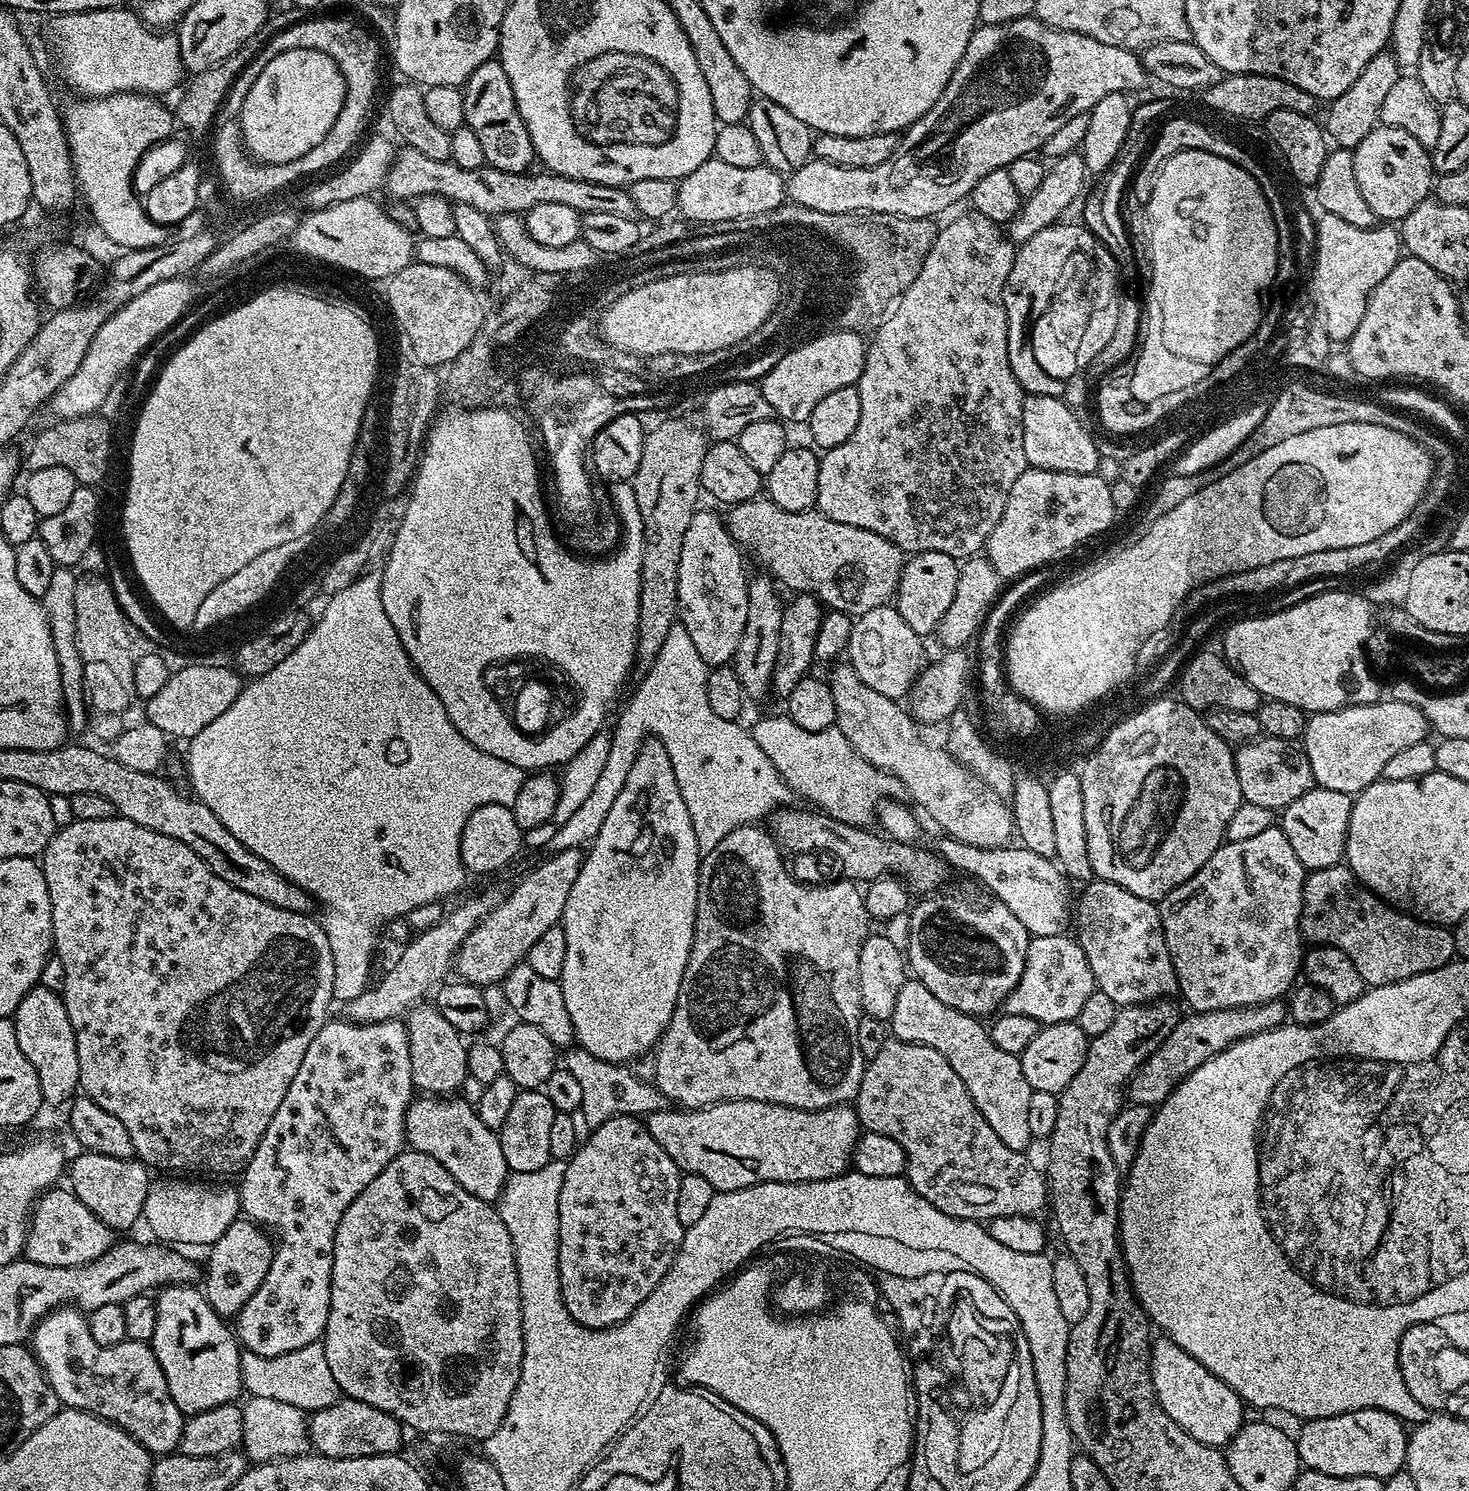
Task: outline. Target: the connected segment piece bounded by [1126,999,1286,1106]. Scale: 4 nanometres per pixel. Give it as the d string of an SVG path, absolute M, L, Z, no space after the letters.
M1283 999L1262 1002L1245 1008L1227 1008L1213 1012L1192 1012L1185 1015L1170 1030L1170 1038L1154 1050L1142 1062L1142 1066L1131 1076L1126 1085L1126 1096L1131 1103L1158 1106L1183 1082L1202 1062L1214 1058L1242 1038L1250 1038L1259 1032L1279 1028L1286 1020L1286 1004Z

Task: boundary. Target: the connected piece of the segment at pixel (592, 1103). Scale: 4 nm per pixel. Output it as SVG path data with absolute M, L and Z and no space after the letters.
M573 1046L563 1053L562 1064L581 1085L580 1116L582 1120L584 1118L589 1129L598 1127L612 1117L637 1115L638 1104L644 1108L645 1113L665 1112L669 1109L669 1100L653 1083L648 1082L638 1091L638 1078L627 1065L606 1062L579 1046Z

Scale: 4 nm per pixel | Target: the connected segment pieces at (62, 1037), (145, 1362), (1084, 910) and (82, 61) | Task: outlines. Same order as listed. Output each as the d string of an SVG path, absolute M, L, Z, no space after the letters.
M39 986L31 988L18 1006L14 1023L18 1046L22 1046L22 1054L30 1058L30 1066L34 1066L34 1074L38 1074L43 1103L67 1105L80 1088L80 1071L76 1031L70 1026L63 995Z
M71 1307L57 1308L45 1316L32 1330L30 1351L39 1362L48 1379L48 1385L65 1408L77 1408L83 1412L93 1412L98 1418L129 1432L153 1457L159 1458L175 1453L180 1446L185 1415L178 1410L174 1398L170 1398L170 1386L166 1386L166 1374L154 1358L151 1343L143 1340L124 1339L114 1346L98 1346L90 1334L90 1326L85 1313Z
M1093 879L1081 888L1084 889L1078 892L1074 904L1074 936L1090 962L1090 970L1094 970L1098 991L1107 994L1118 1006L1149 1004L1152 1000L1175 997L1178 992L1176 971L1166 946L1159 907L1146 898L1138 898L1138 894L1130 894L1130 890L1114 882Z
M131 7L54 16L51 17L50 23L52 23L52 48L56 51L60 72L64 75L65 82L81 97L113 96L119 92L164 94L160 92L170 91L176 83L179 85L185 79L186 69L180 53L179 35L161 34L149 28Z

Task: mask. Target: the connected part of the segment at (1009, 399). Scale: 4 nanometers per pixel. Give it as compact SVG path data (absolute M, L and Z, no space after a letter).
M975 210L969 211L969 216L954 217L948 225L944 224L939 229L918 276L896 300L894 307L867 341L864 369L859 384L855 385L858 398L862 398L862 414L854 434L850 434L842 446L829 448L820 456L816 508L824 517L834 518L834 522L846 522L846 526L882 534L882 538L894 542L894 546L906 554L937 552L950 554L958 562L963 562L985 551L994 526L998 526L998 518L1002 518L1002 510L1006 510L1010 486L1014 486L1014 482L1018 482L1020 475L1030 466L1026 446L1022 446L1022 406L1026 393L1018 378L1014 378L1014 370L1010 370L1008 319L1004 309L1004 283L1010 274L1010 266L1014 266L1016 250L1017 245L1008 239L1001 225Z

